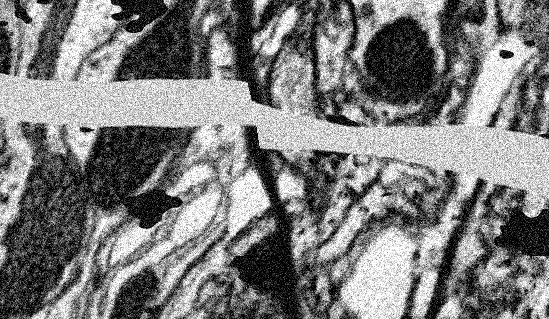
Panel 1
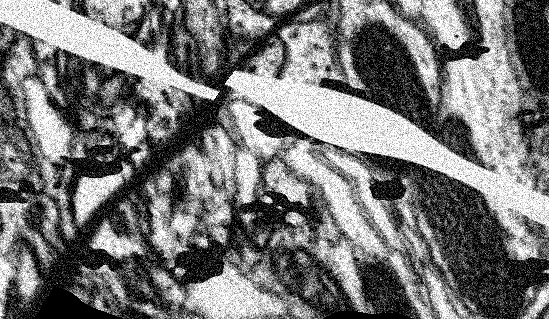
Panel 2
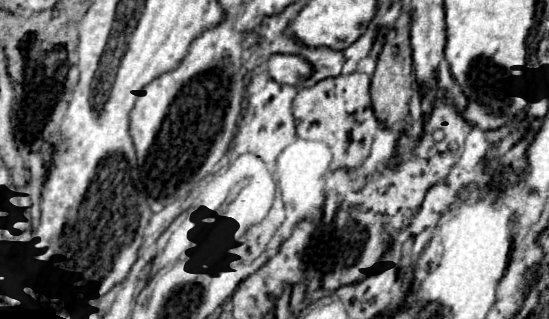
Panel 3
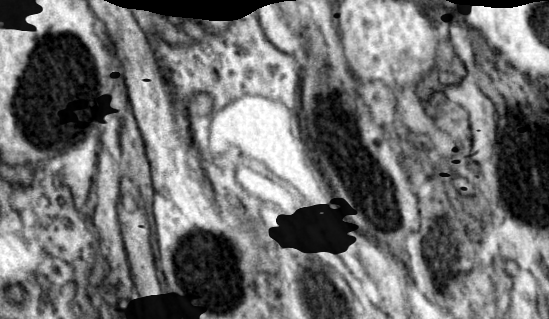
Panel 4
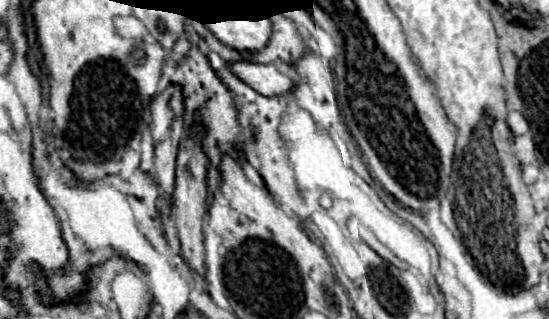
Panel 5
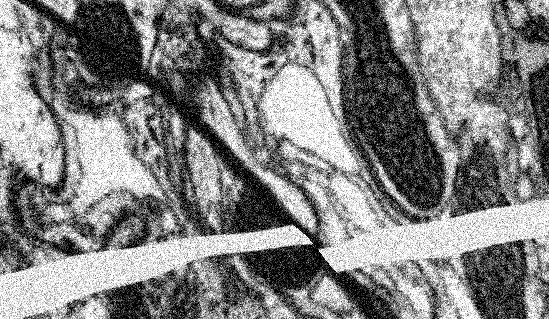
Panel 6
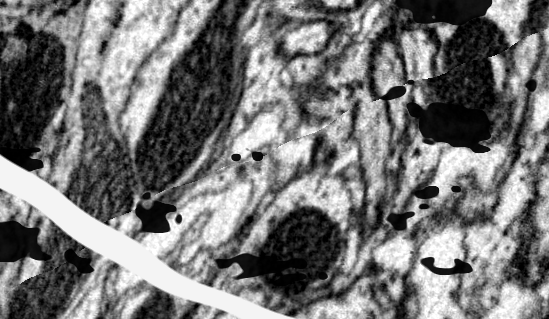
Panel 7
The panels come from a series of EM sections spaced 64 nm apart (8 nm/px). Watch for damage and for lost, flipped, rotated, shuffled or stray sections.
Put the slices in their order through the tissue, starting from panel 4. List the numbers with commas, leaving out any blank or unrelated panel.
4, 6, 5, 7, 1, 3, 2

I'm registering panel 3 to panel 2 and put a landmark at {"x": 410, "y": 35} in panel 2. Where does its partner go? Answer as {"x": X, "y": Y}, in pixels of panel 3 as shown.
{"x": 165, "y": 89}

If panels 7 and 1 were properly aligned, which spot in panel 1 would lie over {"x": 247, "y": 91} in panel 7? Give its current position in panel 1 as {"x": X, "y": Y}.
{"x": 217, "y": 68}

